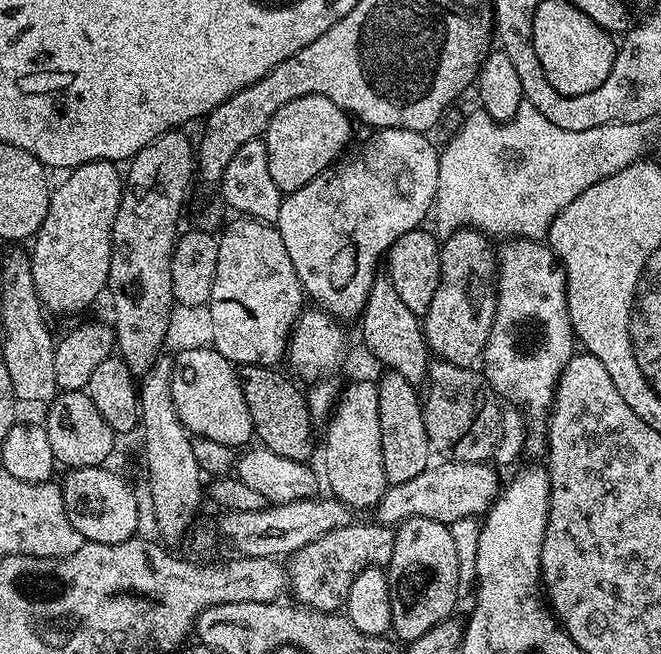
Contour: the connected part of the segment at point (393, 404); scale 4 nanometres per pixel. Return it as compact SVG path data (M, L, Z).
M388 370L384 374L381 380L375 381L378 390L380 449L382 470L386 474L389 485L394 485L410 482L410 478L422 474L422 470L429 467L430 445L426 434L422 396L417 385L408 382L401 373Z

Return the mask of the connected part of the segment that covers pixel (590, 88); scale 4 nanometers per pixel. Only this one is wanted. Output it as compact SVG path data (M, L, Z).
M546 2L536 16L536 56L558 90L570 96L578 96L582 92L592 96L608 82L612 46L608 38L576 10L562 2Z

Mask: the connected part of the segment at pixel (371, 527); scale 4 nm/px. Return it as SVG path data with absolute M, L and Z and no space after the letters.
M353 522L338 530L330 530L330 534L322 534L322 538L314 538L310 546L302 546L302 550L298 550L286 564L291 591L296 591L295 599L319 612L339 613L345 607L350 586L354 586L354 578L358 578L360 571L386 566L390 562L395 537L396 528L387 524Z

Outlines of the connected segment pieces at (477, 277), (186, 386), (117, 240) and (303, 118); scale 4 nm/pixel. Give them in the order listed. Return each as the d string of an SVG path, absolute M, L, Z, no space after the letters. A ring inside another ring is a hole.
M465 226L443 241L438 290L434 290L434 299L422 318L429 353L463 368L483 357L496 313L498 256L487 239L491 240L483 231Z
M214 347L182 349L175 353L172 370L172 401L182 426L193 437L210 438L237 450L251 445L254 429L250 406L242 394L237 369Z
M173 130L154 138L142 151L132 157L126 168L126 187L118 206L112 231L112 253L110 254L110 274L106 285L107 295L112 295L112 317L110 323L116 333L116 352L126 362L126 366L136 378L143 378L152 369L161 355L160 347L167 341L167 324L174 301L170 282L170 262L172 251L178 239L181 227L180 215L184 212L184 199L188 196L188 187L198 168L194 155L194 144L188 141L184 130Z
M310 94L294 98L294 102L286 102L286 106L270 118L262 137L268 151L270 178L274 178L274 186L287 194L306 186L306 182L333 167L341 159L340 151L352 140L352 124L353 117L325 96Z

